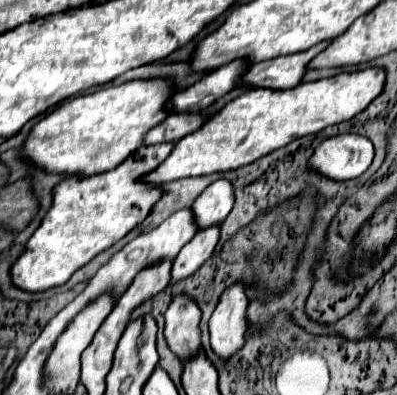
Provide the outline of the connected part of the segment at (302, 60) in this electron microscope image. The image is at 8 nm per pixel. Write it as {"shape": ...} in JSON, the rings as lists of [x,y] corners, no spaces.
{"shape":[[[320,42],[318,46],[312,46],[306,52],[298,52],[298,54],[286,54],[286,56],[278,56],[266,62],[258,62],[254,66],[250,66],[250,72],[246,72],[244,76],[244,84],[246,86],[254,86],[254,88],[274,88],[274,90],[284,90],[284,88],[294,88],[302,82],[310,60],[320,54],[328,42]]]}

